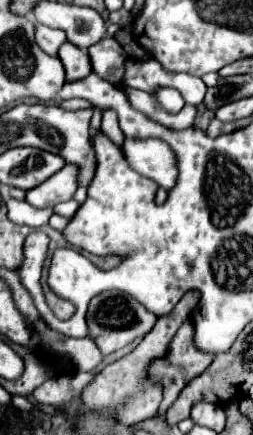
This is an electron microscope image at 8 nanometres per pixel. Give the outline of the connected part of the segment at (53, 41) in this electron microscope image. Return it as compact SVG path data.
M36 24L36 44L50 56L58 54L58 48L66 42L66 34L62 30L54 30L42 24Z

